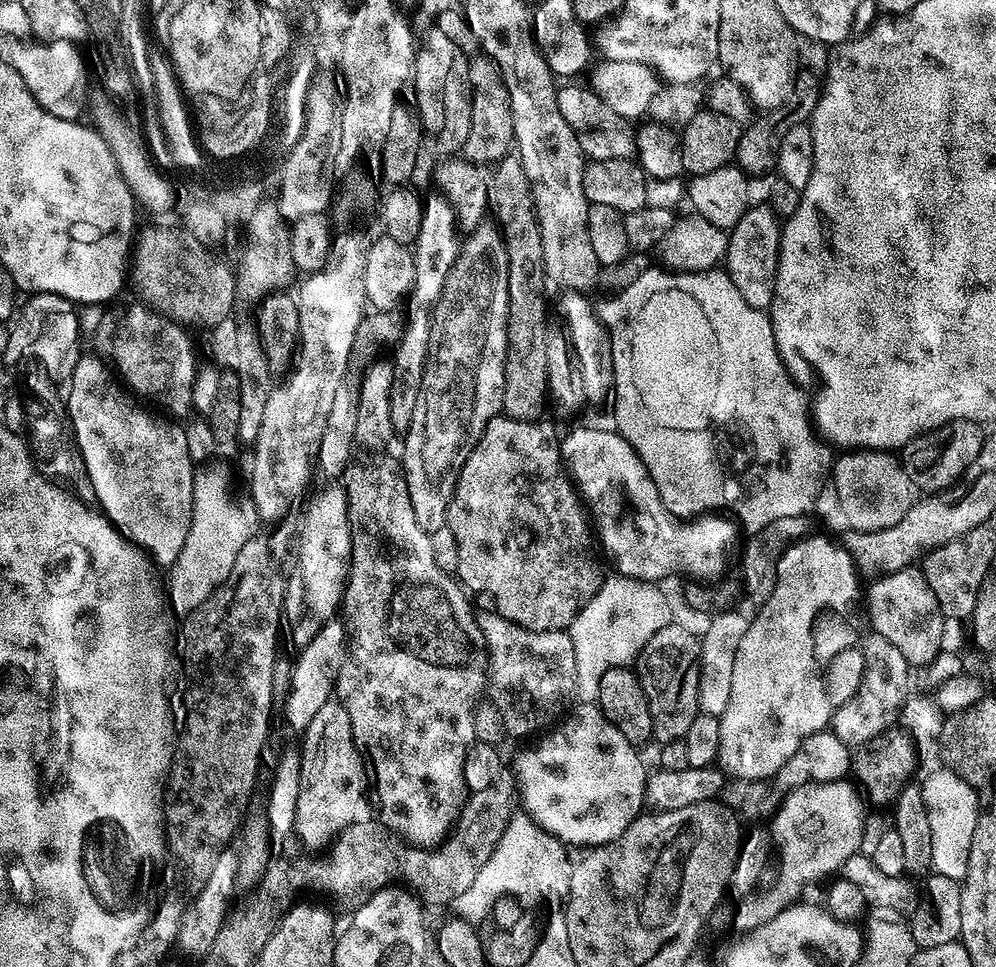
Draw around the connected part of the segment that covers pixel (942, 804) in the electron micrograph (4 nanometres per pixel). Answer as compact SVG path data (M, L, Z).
M953 771L948 774L934 774L926 784L927 814L931 828L932 868L937 875L961 881L969 864L970 846L980 817L977 789Z

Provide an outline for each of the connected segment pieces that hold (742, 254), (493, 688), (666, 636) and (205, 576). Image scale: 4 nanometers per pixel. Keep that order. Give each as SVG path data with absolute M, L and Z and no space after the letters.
M760 202L753 208L745 207L741 211L738 222L728 232L728 249L722 261L723 271L728 273L730 282L742 293L742 298L750 306L771 309L772 299L776 297L776 275L780 261L780 233L782 231L781 217L777 216L767 203Z
M495 610L487 611L481 611L476 621L488 647L486 692L490 697L490 703L498 706L498 714L502 714L504 731L509 737L535 737L551 729L565 715L569 707L568 699L576 696L574 642L567 631L526 630L502 618Z
M670 622L658 630L642 646L634 661L636 677L646 690L646 702L650 706L652 740L657 745L683 740L694 718L701 715L698 682L700 681L700 636L676 622Z
M199 471L194 484L190 531L182 551L169 569L170 580L166 584L169 609L178 616L185 616L197 609L206 598L212 596L218 585L229 576L238 551L259 533L260 519L251 499L244 498L236 504L226 496L226 480L218 472Z

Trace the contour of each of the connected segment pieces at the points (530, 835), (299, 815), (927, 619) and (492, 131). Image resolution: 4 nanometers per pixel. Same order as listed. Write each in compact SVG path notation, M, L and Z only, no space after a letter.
M518 810L510 818L494 854L490 854L488 865L482 873L486 881L501 884L507 895L515 896L521 905L540 904L555 894L556 888L567 889L572 873L573 861L568 860L569 849L560 839L551 836L545 828L535 823L523 810Z
M335 698L328 700L326 706L322 706L322 710L318 710L318 714L314 714L314 718L304 729L302 729L302 736L304 736L304 741L298 744L298 751L300 753L300 773L298 774L298 810L294 814L294 836L295 839L300 839L306 847L310 848L326 841L328 838L330 840L333 834L349 821L350 815L348 816L348 811L350 811L351 808L365 807L366 785L363 778L364 767L358 758L358 750L354 746L354 734L350 730L350 714L346 714L346 710L341 706L339 700Z
M913 566L897 572L889 572L871 581L867 585L868 616L872 619L871 631L877 636L886 638L890 646L895 646L906 658L909 666L927 666L942 650L940 644L944 640L946 621L940 613L938 598L934 598L934 590L930 590L930 582L926 582L923 571Z
M483 54L468 61L468 91L472 102L472 125L462 149L463 159L479 166L494 166L507 152L513 151L514 118L502 74L496 69L496 63Z

